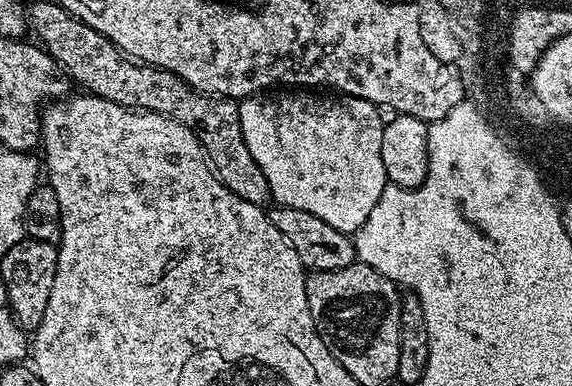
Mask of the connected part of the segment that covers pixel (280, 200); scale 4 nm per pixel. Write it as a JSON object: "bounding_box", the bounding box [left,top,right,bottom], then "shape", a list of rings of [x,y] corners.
{"bounding_box":[239,92,389,236],"shape":[[[280,92],[277,94],[280,94],[277,98],[253,96],[245,98],[239,103],[242,140],[246,140],[246,148],[250,148],[250,156],[254,156],[254,164],[258,164],[258,168],[262,168],[262,176],[266,176],[266,184],[270,184],[272,202],[277,206],[298,208],[302,212],[310,212],[310,216],[318,216],[318,220],[326,220],[326,224],[338,228],[338,232],[349,236],[355,235],[356,230],[362,228],[362,224],[366,224],[366,216],[370,216],[374,204],[378,204],[378,196],[382,196],[384,187],[389,185],[386,170],[382,164],[382,134],[386,122],[384,118],[380,119],[381,111],[370,100],[361,98],[329,96],[324,92]]]}

